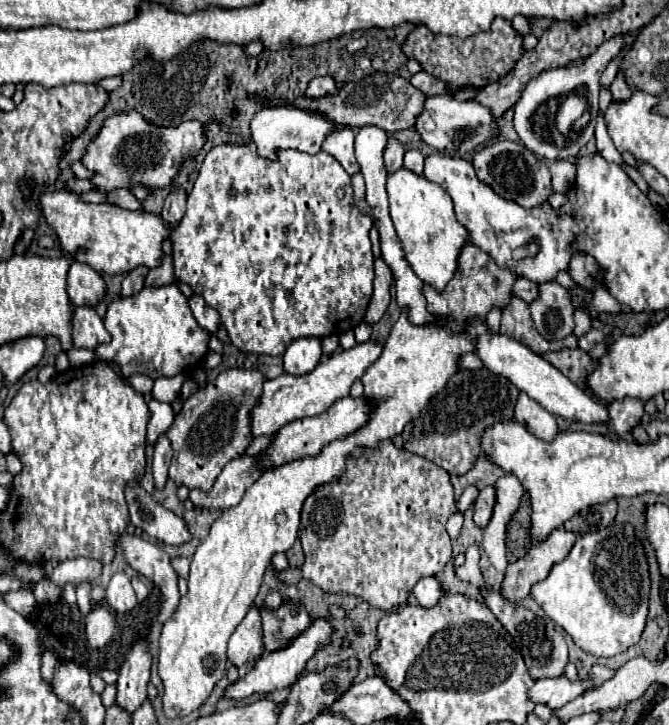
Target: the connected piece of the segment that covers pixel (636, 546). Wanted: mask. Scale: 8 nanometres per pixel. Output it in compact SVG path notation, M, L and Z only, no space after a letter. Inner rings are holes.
M611 524L605 530L579 536L575 546L567 554L567 558L557 562L545 580L533 584L531 596L545 610L545 614L557 626L561 626L573 638L573 642L587 654L609 658L637 644L645 628L645 620L647 620L649 566L647 566L643 546L635 538L633 526Z

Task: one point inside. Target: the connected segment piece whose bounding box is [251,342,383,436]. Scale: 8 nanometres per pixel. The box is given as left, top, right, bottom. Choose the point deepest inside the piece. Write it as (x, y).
(286, 398)

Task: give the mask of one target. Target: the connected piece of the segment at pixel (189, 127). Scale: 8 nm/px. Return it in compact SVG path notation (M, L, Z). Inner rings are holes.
M135 110L129 114L115 114L105 120L99 136L89 144L87 156L83 164L95 172L93 184L103 190L115 188L129 188L133 184L141 184L145 188L165 188L173 184L177 176L177 168L187 160L193 158L205 144L205 132L199 122L181 122L173 128L159 128L143 120L143 116Z

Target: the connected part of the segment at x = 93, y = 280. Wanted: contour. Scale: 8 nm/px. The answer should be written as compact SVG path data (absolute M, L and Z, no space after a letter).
M73 262L67 280L67 294L75 306L97 306L105 296L105 280L91 266Z

